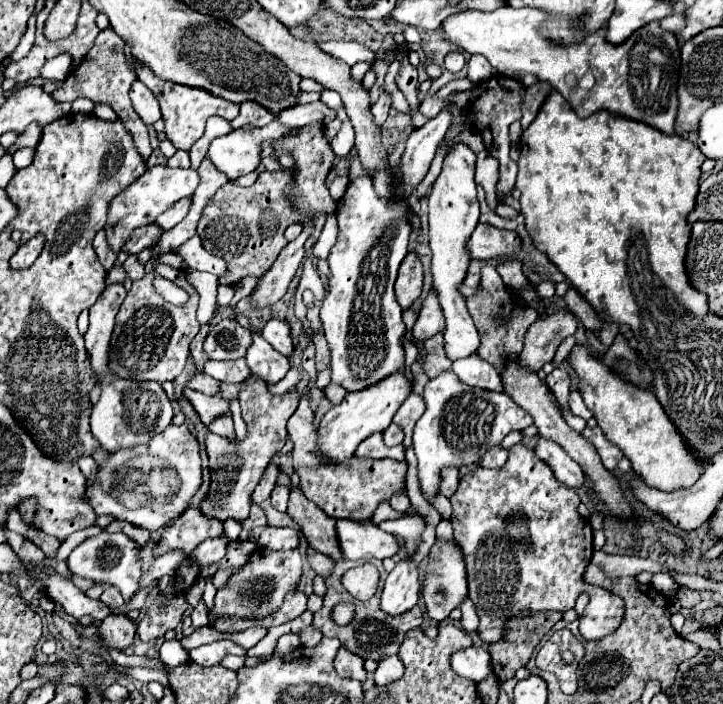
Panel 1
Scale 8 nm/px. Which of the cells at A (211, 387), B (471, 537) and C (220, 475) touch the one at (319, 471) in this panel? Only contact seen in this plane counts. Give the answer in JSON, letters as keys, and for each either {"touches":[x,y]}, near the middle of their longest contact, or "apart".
{"A":"apart","B":"apart","C":{"touches":[291,415]}}

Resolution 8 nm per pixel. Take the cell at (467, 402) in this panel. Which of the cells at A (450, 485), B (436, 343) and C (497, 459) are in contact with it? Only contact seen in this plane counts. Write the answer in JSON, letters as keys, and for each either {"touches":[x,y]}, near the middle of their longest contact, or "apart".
{"A":{"touches":[441,475]},"B":{"touches":[440,373]},"C":{"touches":[486,451]}}

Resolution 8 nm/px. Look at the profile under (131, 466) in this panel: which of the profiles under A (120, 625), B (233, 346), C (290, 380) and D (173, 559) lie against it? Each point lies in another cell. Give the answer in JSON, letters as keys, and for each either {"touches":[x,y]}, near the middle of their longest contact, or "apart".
{"A":"apart","B":"apart","C":"apart","D":"apart"}

